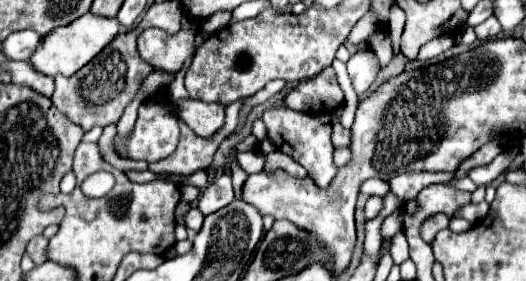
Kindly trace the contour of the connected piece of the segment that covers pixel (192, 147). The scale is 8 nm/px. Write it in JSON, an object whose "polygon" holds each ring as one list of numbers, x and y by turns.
{"polygon":[[236,101,226,107,224,127,210,137,198,137,190,127,186,127,186,123,182,119,178,119,182,135,180,135,178,149,168,159,160,161,160,163,166,163,164,173,196,173,200,169,208,169,220,143,238,125,238,113,240,113,242,103,244,101]]}

